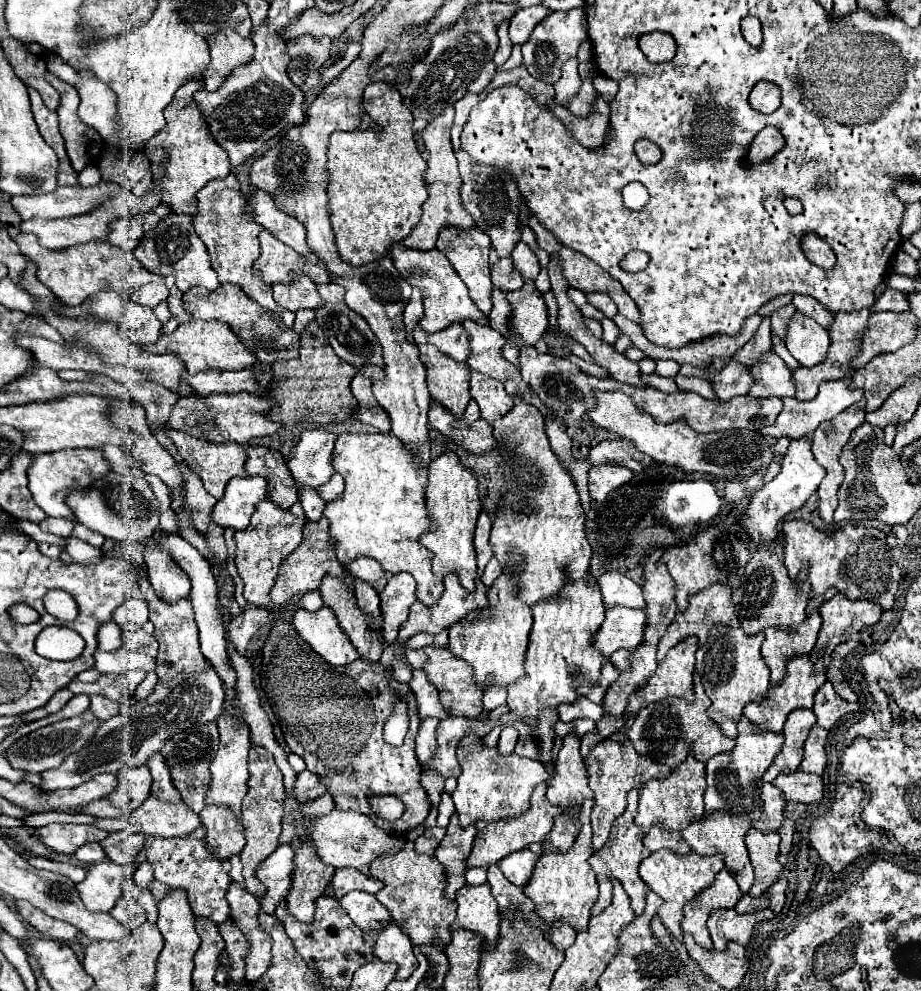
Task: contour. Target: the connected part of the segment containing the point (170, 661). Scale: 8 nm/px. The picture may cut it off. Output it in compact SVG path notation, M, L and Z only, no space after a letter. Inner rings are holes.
M147 577L143 579L137 579L137 589L143 593L143 599L149 607L149 621L155 625L155 639L159 643L159 653L157 653L157 685L153 689L153 693L143 701L143 703L137 703L137 705L127 705L123 707L123 713L125 715L135 715L141 711L141 707L145 705L153 705L153 703L159 703L161 699L165 699L169 695L169 691L181 683L183 679L187 679L191 673L195 671L201 671L207 667L207 661L205 657L201 655L201 649L199 649L199 629L193 621L193 609L191 609L191 601L189 599L179 599L177 603L165 603L163 599L159 599L149 583Z

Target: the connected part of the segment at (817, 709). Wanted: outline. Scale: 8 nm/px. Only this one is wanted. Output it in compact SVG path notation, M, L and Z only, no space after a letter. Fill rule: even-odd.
M827 681L817 693L815 693L815 703L813 703L813 713L817 717L817 725L823 729L831 729L845 713L857 711L857 703L847 703L843 701Z

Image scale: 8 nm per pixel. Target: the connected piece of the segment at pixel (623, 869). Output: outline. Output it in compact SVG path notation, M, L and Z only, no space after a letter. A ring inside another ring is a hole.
M639 785L633 787L629 793L627 793L627 809L623 811L623 815L619 815L615 821L613 821L613 827L611 827L611 833L609 833L609 839L607 843L591 857L591 867L593 871L597 873L597 881L599 881L599 899L597 903L593 905L593 911L591 915L597 915L597 911L603 911L605 905L611 903L611 881L609 881L609 875L613 875L615 879L619 879L625 887L625 891L629 893L631 897L631 907L635 911L635 915L639 915L639 911L643 911L645 907L645 895L647 895L647 885L643 883L643 879L639 877L637 869L639 869L639 863L651 855L649 849L645 849L643 845L643 837L641 837L641 827L635 825L635 815L637 815L637 797L639 797Z

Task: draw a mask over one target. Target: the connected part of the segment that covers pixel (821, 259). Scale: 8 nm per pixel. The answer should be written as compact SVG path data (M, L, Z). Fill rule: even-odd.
M805 235L801 245L803 245L803 251L805 251L807 259L813 261L815 265L819 265L823 269L833 269L835 267L837 259L833 255L833 249L825 241L817 239L817 235Z

